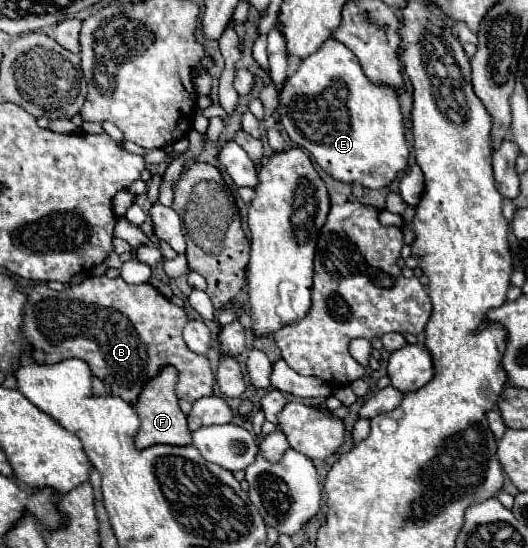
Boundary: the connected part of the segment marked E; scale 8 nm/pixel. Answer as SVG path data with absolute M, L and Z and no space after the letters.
M329 37L321 47L305 57L297 71L287 79L281 91L281 123L291 141L311 153L319 167L323 167L333 179L345 183L361 183L363 187L385 187L399 171L407 167L409 147L405 141L403 119L397 103L397 93L385 83L373 83L365 77L357 57L341 45L335 37Z

